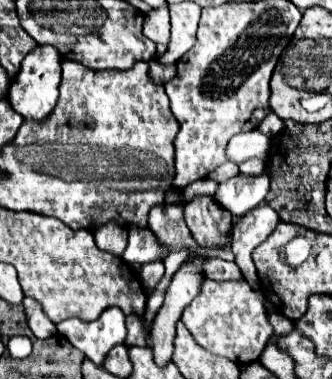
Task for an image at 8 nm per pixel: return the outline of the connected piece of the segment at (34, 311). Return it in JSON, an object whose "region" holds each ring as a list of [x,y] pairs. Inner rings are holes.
{"region":[[[24,297],[22,303],[24,303],[26,313],[28,313],[28,327],[32,329],[32,333],[38,339],[46,339],[46,337],[50,337],[50,335],[56,333],[56,325],[52,321],[48,321],[48,317],[42,313],[40,305],[34,299]]]}

